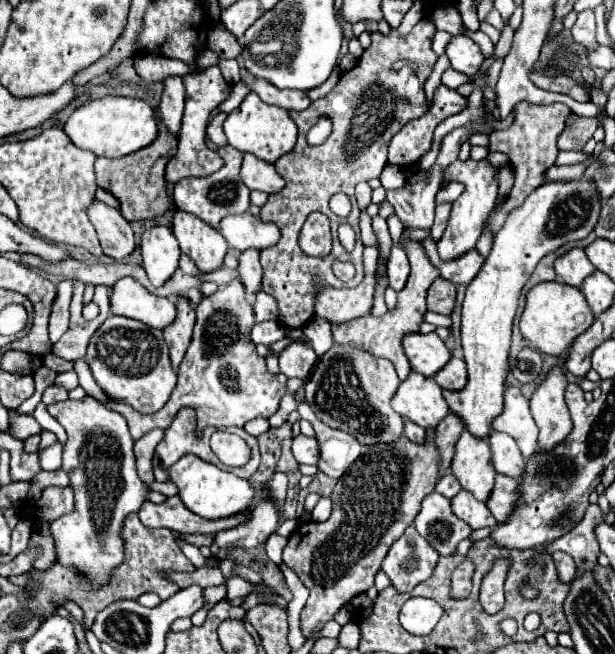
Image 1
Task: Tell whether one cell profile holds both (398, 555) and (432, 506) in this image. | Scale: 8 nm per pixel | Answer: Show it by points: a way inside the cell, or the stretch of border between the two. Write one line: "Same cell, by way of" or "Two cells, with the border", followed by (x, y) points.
Two cells, with the border (414, 524), (415, 529), (417, 529), (417, 531), (431, 544), (431, 547), (434, 547), (439, 552), (440, 557)

